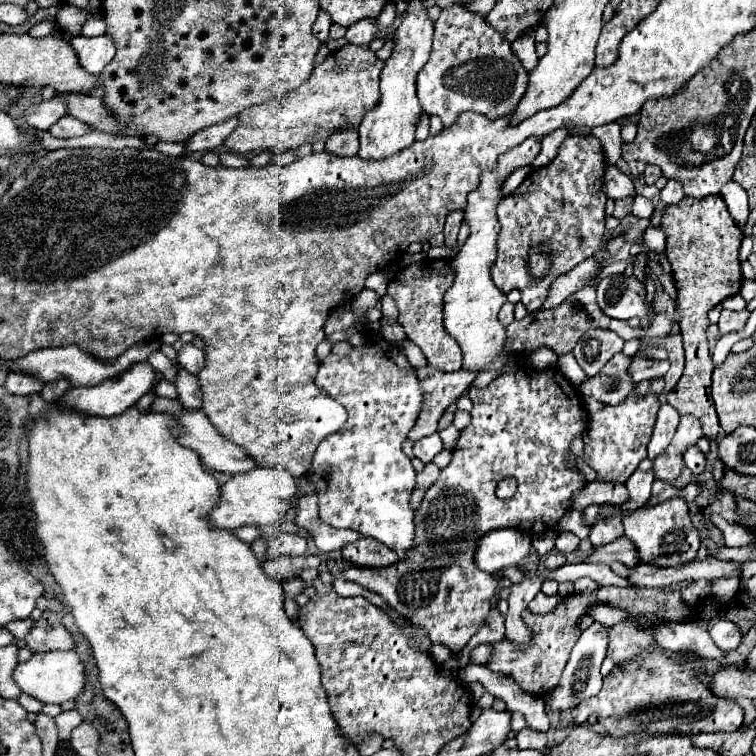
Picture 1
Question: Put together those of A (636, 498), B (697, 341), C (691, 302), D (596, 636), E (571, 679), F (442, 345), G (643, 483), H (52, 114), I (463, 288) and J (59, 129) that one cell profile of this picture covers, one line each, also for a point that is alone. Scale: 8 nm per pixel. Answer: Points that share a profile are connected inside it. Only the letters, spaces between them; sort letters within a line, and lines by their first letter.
A G
B C
D E
F
H
I
J

